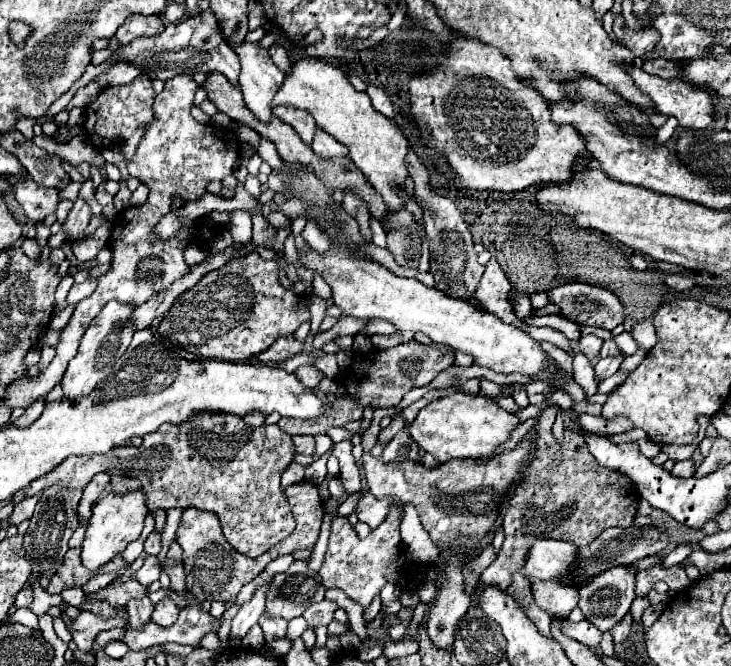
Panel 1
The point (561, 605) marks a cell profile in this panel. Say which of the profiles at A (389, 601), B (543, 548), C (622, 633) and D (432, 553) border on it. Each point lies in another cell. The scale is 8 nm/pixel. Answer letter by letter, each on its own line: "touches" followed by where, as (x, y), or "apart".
A: apart
B: touches (546, 580)
C: apart
D: apart

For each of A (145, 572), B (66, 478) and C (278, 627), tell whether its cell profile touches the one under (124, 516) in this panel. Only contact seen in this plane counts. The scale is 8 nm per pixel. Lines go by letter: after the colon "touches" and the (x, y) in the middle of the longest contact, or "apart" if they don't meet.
A: apart
B: touches (146, 498)
C: apart

